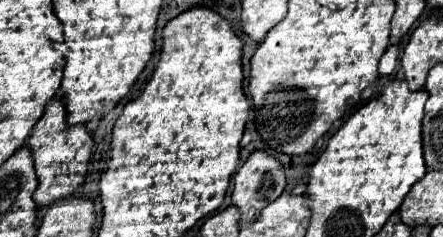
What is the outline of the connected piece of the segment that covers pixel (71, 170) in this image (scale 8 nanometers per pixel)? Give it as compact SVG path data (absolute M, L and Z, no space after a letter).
M52 99L46 105L42 119L34 125L32 137L28 139L28 147L34 157L34 169L38 175L38 187L34 191L34 203L36 203L38 211L54 205L60 199L72 197L72 193L84 183L92 145L94 145L94 141L92 141L90 133L86 131L86 127L82 127L82 125L70 127L66 123L64 103L60 99Z

